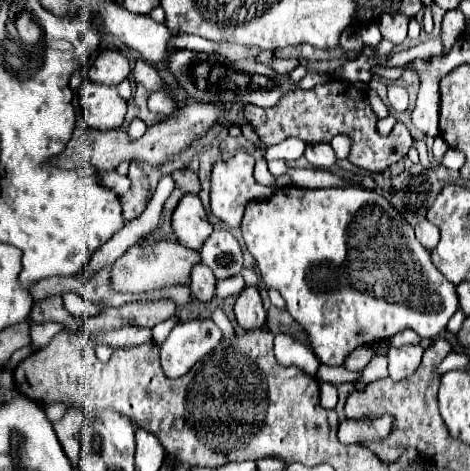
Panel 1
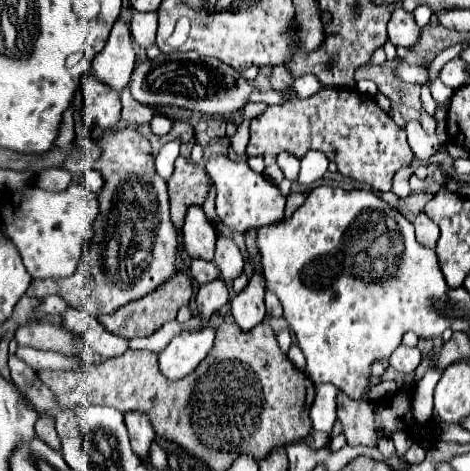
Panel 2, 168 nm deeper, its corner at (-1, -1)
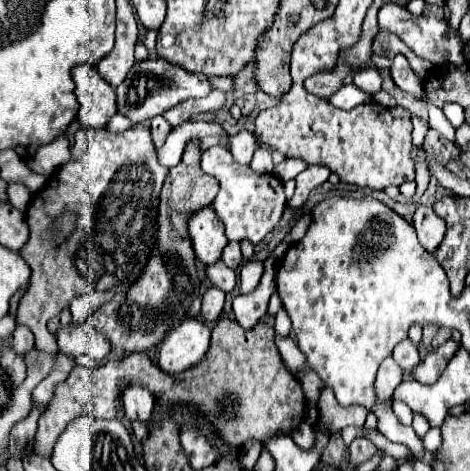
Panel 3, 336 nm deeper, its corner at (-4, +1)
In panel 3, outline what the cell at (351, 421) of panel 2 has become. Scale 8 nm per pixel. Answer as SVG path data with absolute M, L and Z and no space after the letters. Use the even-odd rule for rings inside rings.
M323 387L323 391L321 391L319 413L321 413L321 419L329 425L331 433L341 431L341 429L345 429L349 425L363 427L363 421L367 417L367 409L361 407L361 405L351 405L351 407L339 405L329 387Z

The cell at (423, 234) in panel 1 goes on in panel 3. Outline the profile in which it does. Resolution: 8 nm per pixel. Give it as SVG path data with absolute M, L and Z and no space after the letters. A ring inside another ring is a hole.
M421 205L413 215L413 227L417 229L417 237L427 251L435 251L445 235L445 223L435 215L431 207Z

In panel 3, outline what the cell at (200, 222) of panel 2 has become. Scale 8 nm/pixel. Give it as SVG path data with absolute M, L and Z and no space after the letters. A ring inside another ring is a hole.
M203 207L201 211L191 215L189 237L191 237L191 243L193 243L195 255L203 265L215 263L221 257L223 247L229 241L225 237L223 221L217 217L213 207Z

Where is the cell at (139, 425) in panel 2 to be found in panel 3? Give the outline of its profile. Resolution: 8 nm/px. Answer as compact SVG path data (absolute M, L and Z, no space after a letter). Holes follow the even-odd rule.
M127 387L123 393L123 409L129 421L147 423L153 413L153 395L143 387Z

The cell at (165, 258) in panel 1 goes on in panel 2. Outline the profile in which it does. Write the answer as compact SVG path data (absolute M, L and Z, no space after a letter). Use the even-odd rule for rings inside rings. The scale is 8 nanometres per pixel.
M194 259L190 265L190 275L198 285L204 285L208 281L220 279L220 269L216 269L216 263L208 263L202 259Z

